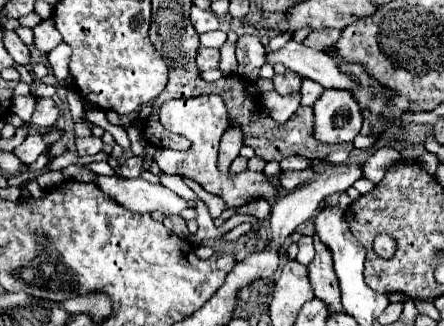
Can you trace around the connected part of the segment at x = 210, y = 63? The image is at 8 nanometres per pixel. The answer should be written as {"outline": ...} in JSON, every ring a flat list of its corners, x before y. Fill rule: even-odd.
{"outline":[[202,46,198,48,198,54,196,54,196,66,198,66,198,70,216,68,218,60,220,60,220,52,216,48,202,48]]}

